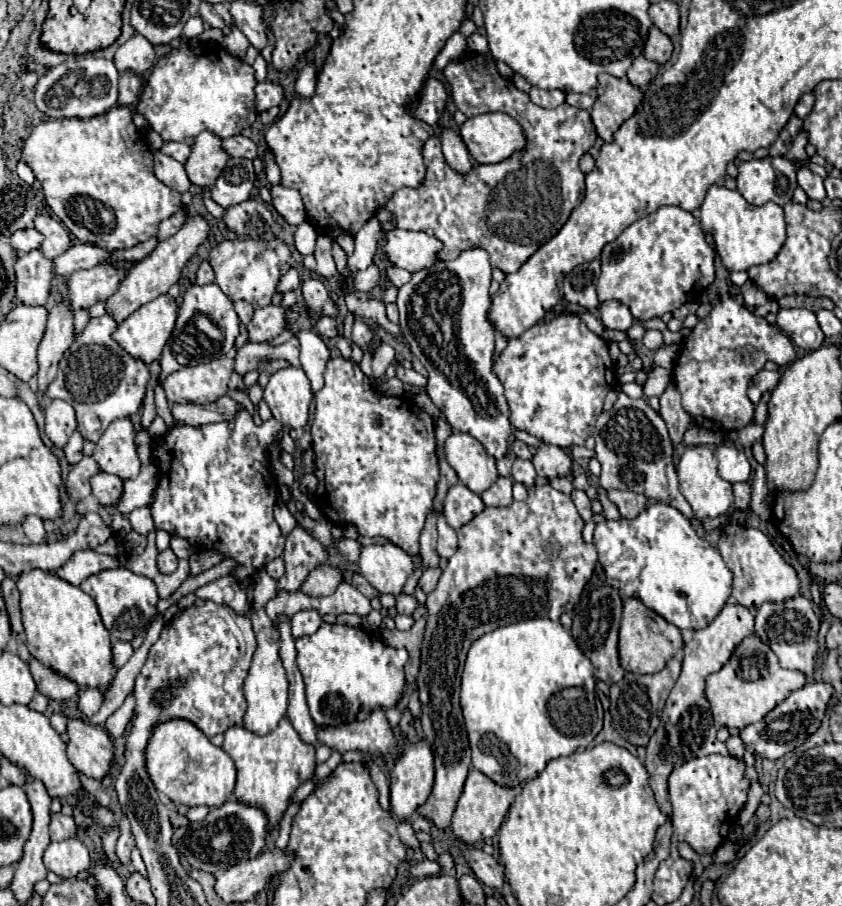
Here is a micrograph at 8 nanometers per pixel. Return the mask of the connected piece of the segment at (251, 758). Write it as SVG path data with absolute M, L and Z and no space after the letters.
M282 718L274 732L268 732L266 736L258 736L242 724L232 726L228 728L228 732L224 732L222 748L230 754L238 770L238 780L234 788L236 800L250 806L260 806L268 814L268 828L272 830L282 820L296 786L312 776L316 746L304 744L304 740L296 736L292 724L288 724L288 718Z

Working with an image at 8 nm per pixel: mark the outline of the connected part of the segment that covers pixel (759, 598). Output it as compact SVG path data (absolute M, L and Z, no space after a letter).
M726 524L720 530L720 538L716 546L726 566L734 574L732 596L740 606L754 610L762 602L786 602L788 598L800 592L800 580L796 576L796 570L778 554L778 550L772 546L768 536L764 536L760 530L750 526Z

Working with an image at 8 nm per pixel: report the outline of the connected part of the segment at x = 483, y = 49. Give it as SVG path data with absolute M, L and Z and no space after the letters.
M474 32L472 36L466 38L466 42L468 42L468 48L470 48L470 50L474 50L474 52L478 52L478 54L488 54L488 42L486 42L486 38L484 38L482 34Z

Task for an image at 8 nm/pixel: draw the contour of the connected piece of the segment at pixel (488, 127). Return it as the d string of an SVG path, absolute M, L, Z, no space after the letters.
M490 112L490 114L478 114L474 118L468 118L460 126L460 136L462 136L470 156L478 164L498 164L498 162L510 158L514 152L524 150L524 146L526 146L524 130L520 128L520 124L514 118L510 118L504 112Z

